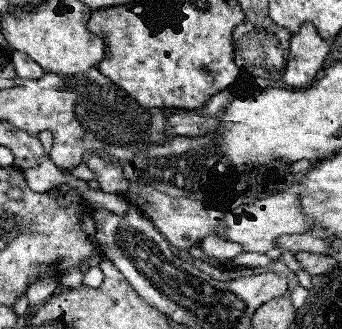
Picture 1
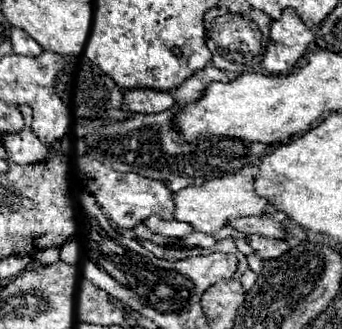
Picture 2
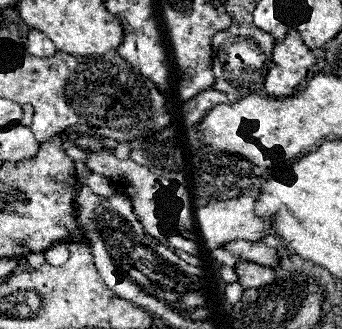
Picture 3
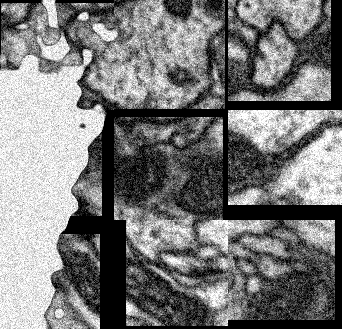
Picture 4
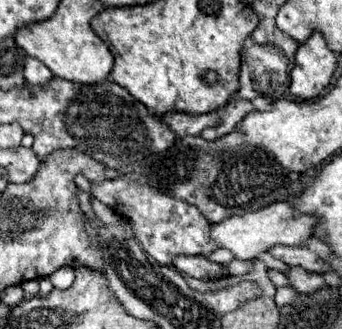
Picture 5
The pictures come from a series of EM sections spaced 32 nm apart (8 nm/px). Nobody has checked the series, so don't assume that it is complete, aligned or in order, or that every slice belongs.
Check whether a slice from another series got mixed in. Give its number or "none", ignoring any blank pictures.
none

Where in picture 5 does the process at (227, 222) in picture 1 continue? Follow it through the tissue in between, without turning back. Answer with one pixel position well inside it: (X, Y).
(249, 236)

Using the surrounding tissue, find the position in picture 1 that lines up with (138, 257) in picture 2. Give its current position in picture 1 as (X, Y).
(196, 280)

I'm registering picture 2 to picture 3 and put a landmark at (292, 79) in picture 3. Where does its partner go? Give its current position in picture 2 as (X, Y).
(292, 54)

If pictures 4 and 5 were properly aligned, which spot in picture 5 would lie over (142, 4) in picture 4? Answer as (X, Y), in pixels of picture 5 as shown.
(174, 4)

